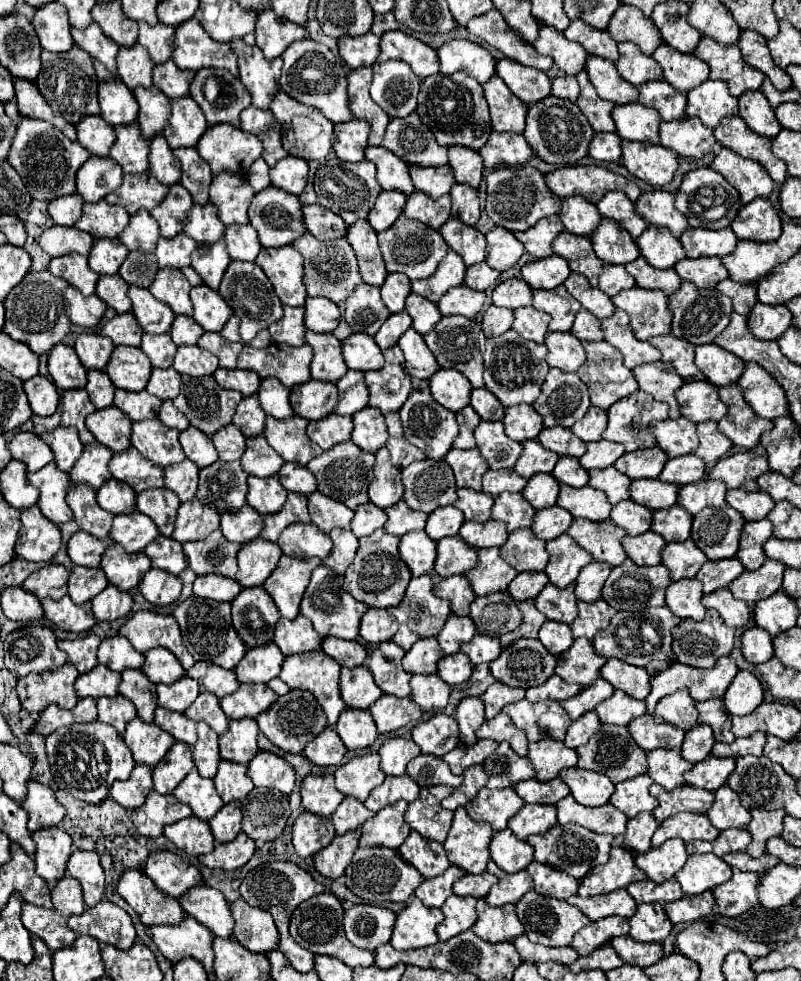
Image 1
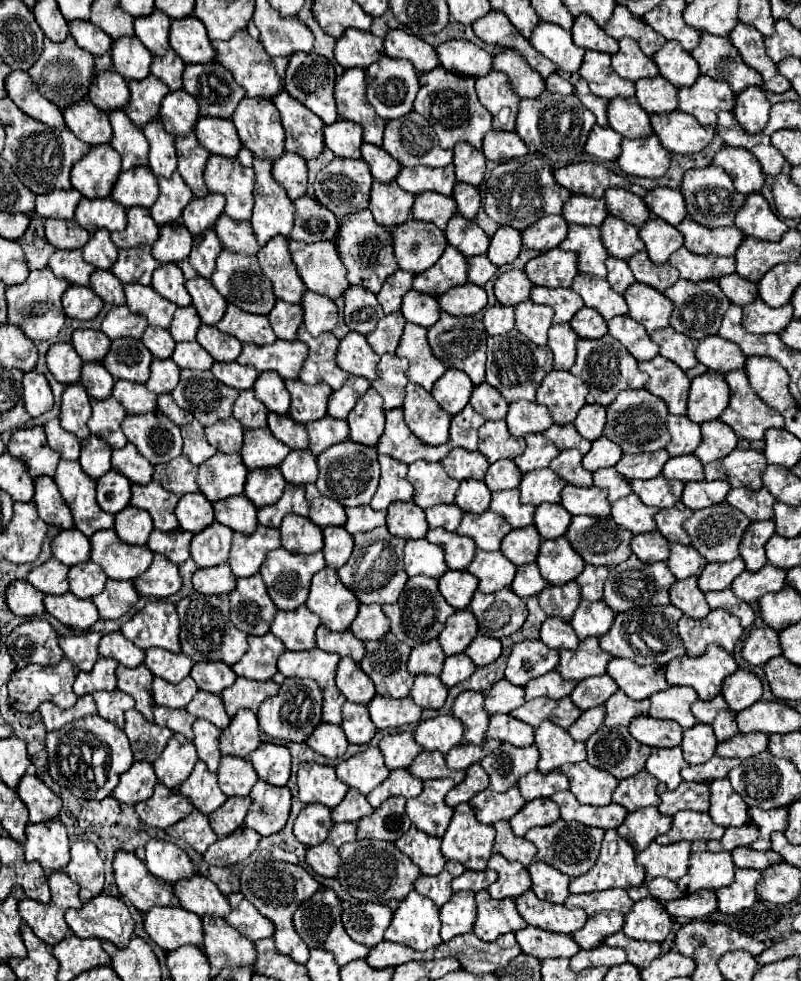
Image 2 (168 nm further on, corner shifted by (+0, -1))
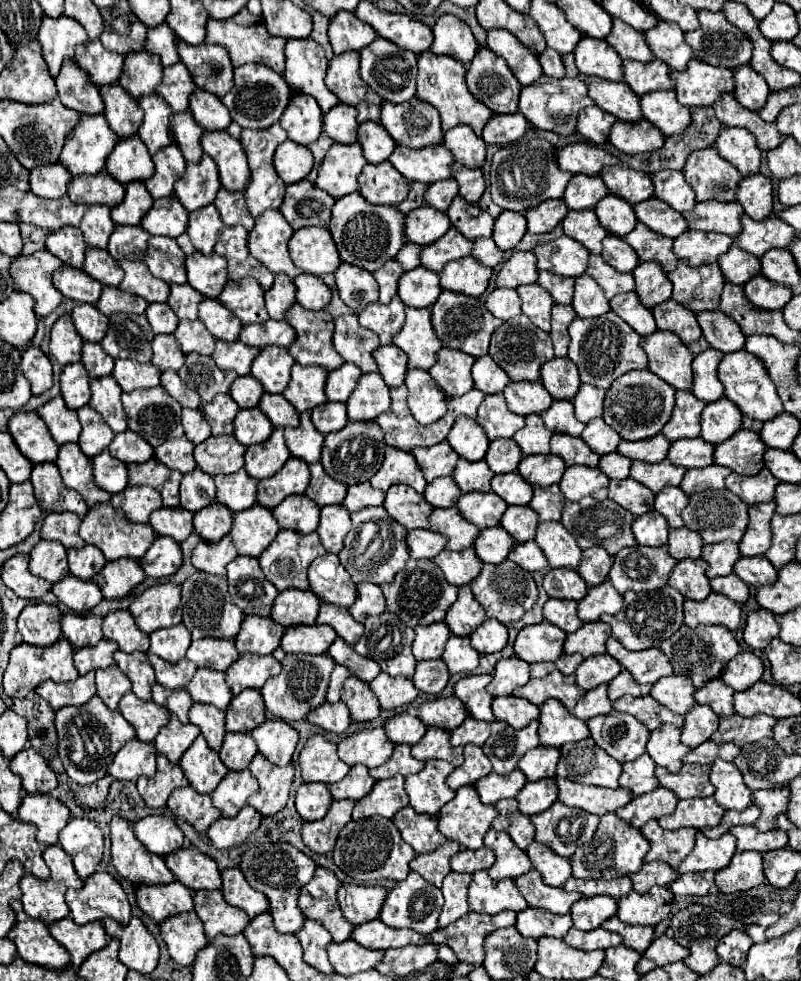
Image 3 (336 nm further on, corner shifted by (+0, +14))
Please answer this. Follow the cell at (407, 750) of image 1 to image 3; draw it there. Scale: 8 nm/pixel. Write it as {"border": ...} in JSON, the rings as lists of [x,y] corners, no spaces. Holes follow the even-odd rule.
{"border":[[[396,714],[392,716],[386,726],[386,736],[390,738],[390,742],[394,744],[416,744],[422,740],[422,736],[426,734],[426,726],[416,718],[416,716],[410,716],[410,714]]]}

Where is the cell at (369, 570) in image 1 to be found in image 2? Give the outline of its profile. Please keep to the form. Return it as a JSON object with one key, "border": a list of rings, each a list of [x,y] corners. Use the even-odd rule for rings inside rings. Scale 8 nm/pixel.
{"border":[[[376,527],[368,533],[356,533],[354,541],[356,541],[356,545],[354,545],[354,551],[352,551],[352,559],[348,559],[348,563],[338,569],[340,581],[362,603],[368,603],[368,605],[370,603],[378,603],[378,605],[396,603],[400,591],[404,589],[404,585],[408,581],[408,575],[400,567],[406,539],[390,535],[390,531],[386,527]]]}

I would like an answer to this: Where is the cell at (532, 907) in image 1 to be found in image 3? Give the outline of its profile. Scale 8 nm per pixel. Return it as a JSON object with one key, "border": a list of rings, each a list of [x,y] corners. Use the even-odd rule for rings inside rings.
{"border":[[[530,870],[516,878],[520,894],[524,894],[530,908],[546,908],[552,914],[568,914],[570,908],[582,898],[580,892],[566,892],[564,888],[544,886],[540,872]]]}

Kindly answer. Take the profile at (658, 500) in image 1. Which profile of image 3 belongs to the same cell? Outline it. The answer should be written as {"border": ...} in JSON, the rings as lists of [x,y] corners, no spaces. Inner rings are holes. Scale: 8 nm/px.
{"border":[[[632,462],[630,476],[638,480],[640,484],[648,486],[654,492],[660,492],[664,486],[678,486],[684,476],[684,468],[676,468],[672,464],[658,462],[658,464],[646,464],[646,462]]]}

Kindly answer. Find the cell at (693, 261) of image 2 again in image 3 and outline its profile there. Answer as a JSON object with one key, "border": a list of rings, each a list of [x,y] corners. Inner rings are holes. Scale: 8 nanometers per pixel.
{"border":[[[686,230],[674,240],[674,254],[678,260],[684,260],[688,266],[696,268],[702,264],[716,262],[720,254],[728,252],[732,246],[732,238],[724,234],[706,234],[706,232],[696,232],[696,230]]]}

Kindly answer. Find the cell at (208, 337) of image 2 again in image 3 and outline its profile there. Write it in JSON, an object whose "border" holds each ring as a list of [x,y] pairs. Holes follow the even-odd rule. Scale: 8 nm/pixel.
{"border":[[[204,298],[198,306],[198,318],[216,340],[224,340],[224,342],[238,340],[238,334],[242,330],[240,320],[236,320],[232,312],[228,312],[222,304],[218,304],[218,300]]]}

